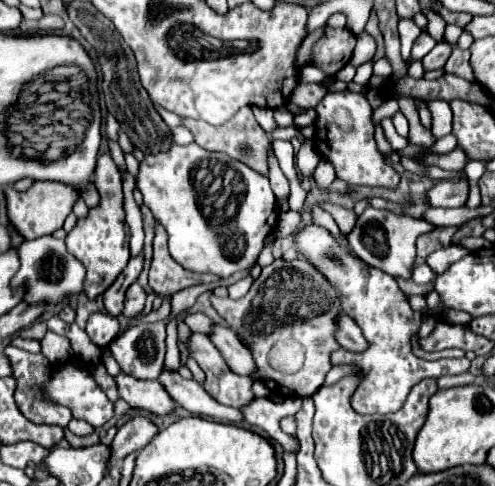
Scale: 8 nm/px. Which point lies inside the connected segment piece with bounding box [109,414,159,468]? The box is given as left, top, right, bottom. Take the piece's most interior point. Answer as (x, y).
(132, 436)

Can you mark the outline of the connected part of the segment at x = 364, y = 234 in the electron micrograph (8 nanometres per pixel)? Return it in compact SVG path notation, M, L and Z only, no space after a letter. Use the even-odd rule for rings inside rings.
M367 208L361 216L357 226L353 228L353 232L347 236L351 250L369 266L383 270L385 274L393 276L393 278L403 278L403 280L411 280L413 274L413 266L415 266L415 258L417 258L417 248L415 248L415 240L421 234L427 234L436 227L429 222L425 222L423 218L413 218L413 216L401 216L401 214L393 214L393 212L383 212L383 210L375 210L375 208Z

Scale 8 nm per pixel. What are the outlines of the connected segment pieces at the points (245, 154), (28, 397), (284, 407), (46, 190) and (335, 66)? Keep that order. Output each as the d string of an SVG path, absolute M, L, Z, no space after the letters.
M241 108L227 124L221 124L221 126L213 126L213 124L207 124L205 120L191 120L191 118L183 118L183 126L193 134L195 142L201 148L213 150L213 152L225 152L237 160L243 160L245 164L249 164L249 168L257 170L259 174L267 174L265 156L271 146L271 140L253 118L251 108Z
M7 346L5 356L9 358L15 378L17 378L17 404L19 410L29 418L29 420L41 420L45 424L63 424L67 428L71 416L71 410L59 404L51 404L51 400L43 400L39 396L39 384L51 376L51 362L39 352L39 354L29 354L23 352L21 348Z
M255 398L247 408L239 408L243 412L243 418L249 426L263 428L273 440L277 440L285 452L299 452L299 442L295 437L287 435L280 428L280 420L283 416L293 416L301 408L299 398L287 398L283 404L275 404L269 398Z
M35 182L25 192L17 192L15 188L9 186L3 190L3 194L5 194L5 202L7 202L7 218L25 240L33 240L37 236L53 234L55 230L59 230L63 226L67 214L71 212L73 202L79 196L79 192L75 188L69 188L59 182Z
M325 26L323 36L313 44L311 66L335 76L351 58L355 48L355 34L349 28Z

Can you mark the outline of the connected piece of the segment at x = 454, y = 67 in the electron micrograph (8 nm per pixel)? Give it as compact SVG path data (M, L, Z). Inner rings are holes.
M453 46L453 54L451 54L451 58L447 60L447 64L445 64L445 72L457 74L457 76L473 82L475 76L473 76L471 66L469 66L469 52L467 52L467 50L459 50L457 46Z

